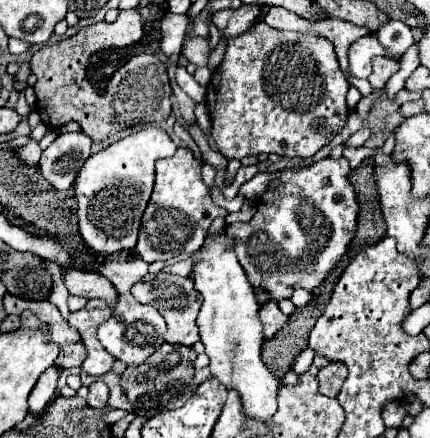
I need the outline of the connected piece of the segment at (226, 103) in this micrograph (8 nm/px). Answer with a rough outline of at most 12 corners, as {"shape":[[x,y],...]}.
{"shape":[[265,22],[207,86],[225,158],[309,158],[343,128],[333,44]]}

